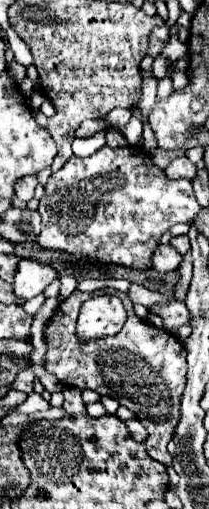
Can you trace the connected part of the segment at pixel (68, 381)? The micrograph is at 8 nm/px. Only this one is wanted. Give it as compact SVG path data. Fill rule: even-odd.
M109 288L108 292L110 295L118 296L128 310L128 320L124 328L116 336L88 342L78 340L76 321L80 307L94 293L76 290L64 302L60 302L44 330L44 338L48 344L44 366L50 374L54 374L60 380L60 384L80 390L90 388L102 396L118 400L122 406L132 410L136 420L140 420L148 430L148 438L144 442L146 452L150 454L150 458L170 468L172 456L166 450L166 446L172 440L180 420L180 400L186 386L188 352L182 346L182 342L170 332L166 332L164 328L154 328L148 322L140 320L132 310L126 292L114 288Z

